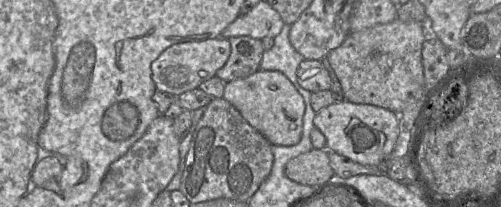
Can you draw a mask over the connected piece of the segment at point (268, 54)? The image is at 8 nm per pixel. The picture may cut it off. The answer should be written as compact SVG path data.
M290 25L283 26L281 32L274 37L273 46L265 50L260 62L261 71L279 71L283 73L294 86L299 86L296 71L304 60L289 41Z

